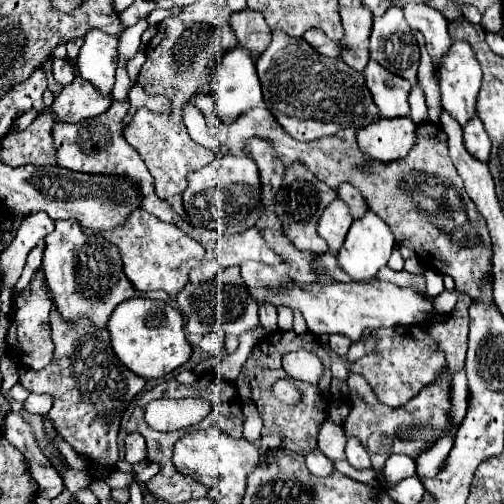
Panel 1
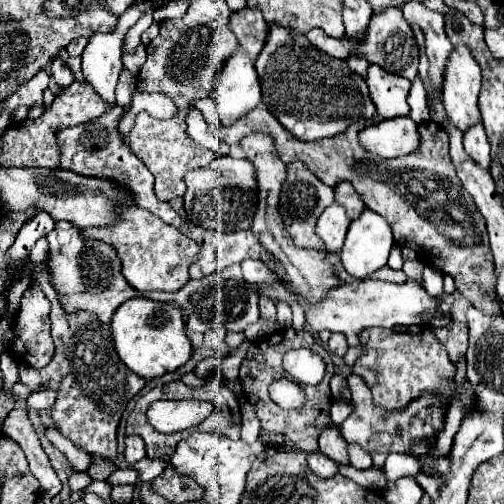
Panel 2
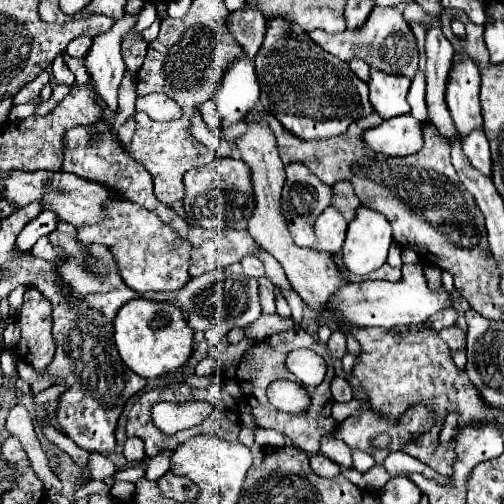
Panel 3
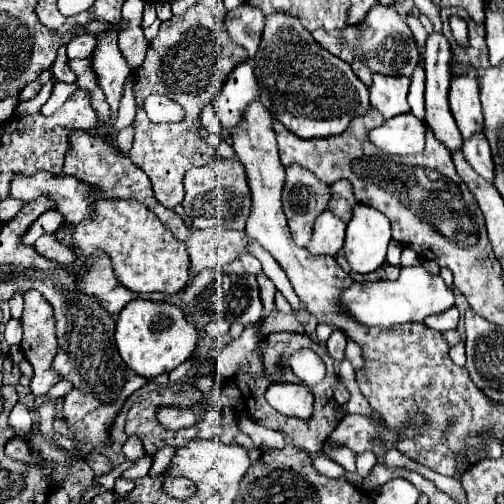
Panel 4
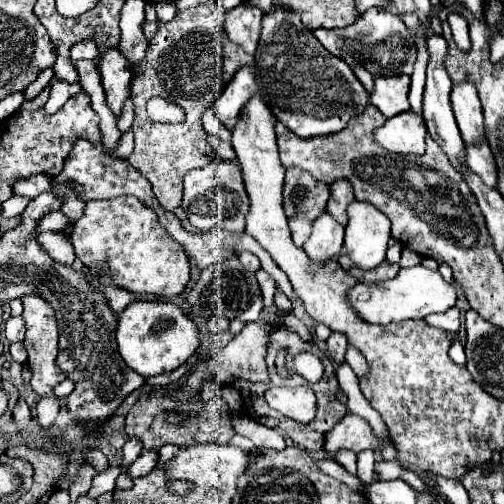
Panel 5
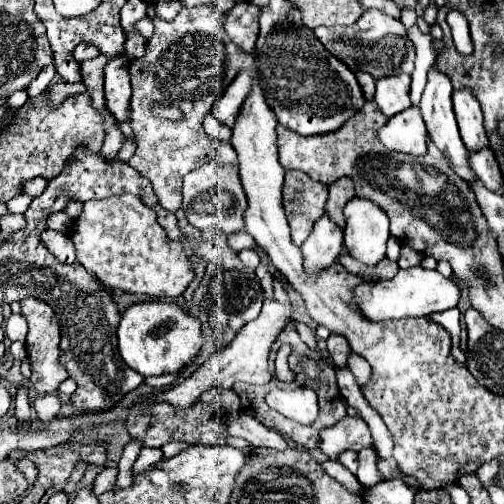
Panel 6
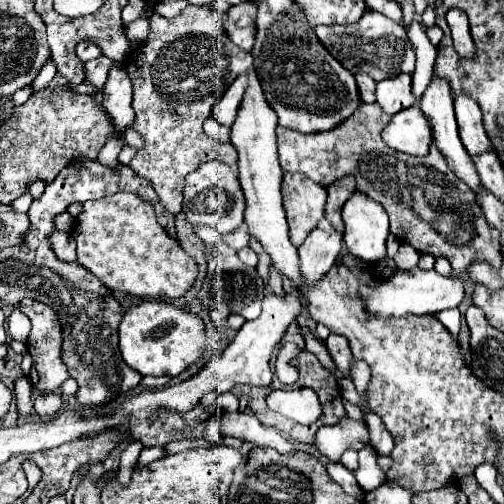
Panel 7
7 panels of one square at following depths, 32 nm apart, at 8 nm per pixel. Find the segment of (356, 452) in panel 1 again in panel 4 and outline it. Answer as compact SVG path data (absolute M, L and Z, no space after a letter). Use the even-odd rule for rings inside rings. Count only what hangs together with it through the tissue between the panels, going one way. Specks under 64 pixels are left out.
M360 452L360 454L356 454L356 466L358 466L358 474L362 478L370 476L374 464L376 464L376 456L372 452Z

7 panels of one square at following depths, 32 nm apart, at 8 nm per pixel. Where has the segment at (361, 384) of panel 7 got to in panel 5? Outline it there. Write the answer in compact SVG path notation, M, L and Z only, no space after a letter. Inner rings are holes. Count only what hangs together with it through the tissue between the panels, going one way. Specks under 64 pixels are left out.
M350 346L348 354L346 354L346 362L350 364L350 368L354 368L354 374L358 378L364 378L364 376L368 376L368 362L364 358L356 358L356 356L360 356L360 352Z

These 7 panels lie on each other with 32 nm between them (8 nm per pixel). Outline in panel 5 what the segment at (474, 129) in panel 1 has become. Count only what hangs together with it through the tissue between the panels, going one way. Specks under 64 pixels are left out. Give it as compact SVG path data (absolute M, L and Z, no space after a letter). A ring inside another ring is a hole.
M488 144L466 146L466 160L468 160L470 170L478 174L486 186L496 188L496 162Z

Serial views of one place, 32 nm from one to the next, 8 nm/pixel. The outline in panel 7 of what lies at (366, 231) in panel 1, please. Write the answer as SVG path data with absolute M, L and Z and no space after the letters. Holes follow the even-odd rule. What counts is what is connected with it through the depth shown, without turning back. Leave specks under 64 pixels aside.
M354 190L352 196L346 200L344 208L342 208L342 220L344 220L344 242L350 250L352 256L362 258L368 264L380 262L386 258L386 236L388 236L388 214L382 208L380 202L370 200L368 196L364 196L364 192Z

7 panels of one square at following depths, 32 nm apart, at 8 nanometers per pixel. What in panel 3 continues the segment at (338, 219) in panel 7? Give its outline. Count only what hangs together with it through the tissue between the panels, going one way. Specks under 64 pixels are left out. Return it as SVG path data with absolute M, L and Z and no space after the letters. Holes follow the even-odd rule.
M347 180L339 181L332 186L332 206L340 208L340 214L350 222L356 216L356 206L360 206L358 198Z

